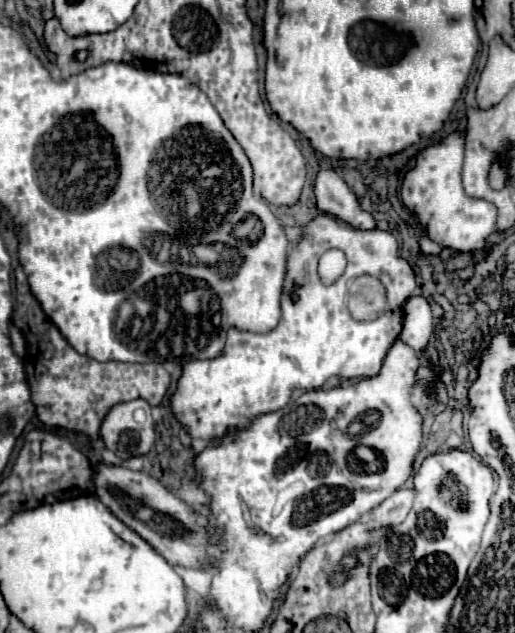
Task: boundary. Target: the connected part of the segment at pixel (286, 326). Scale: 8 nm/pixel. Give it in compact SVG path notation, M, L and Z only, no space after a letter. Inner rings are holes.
M328 214L316 216L310 224L302 228L302 232L304 234L300 238L300 244L288 258L288 276L285 276L285 288L283 288L280 301L281 308L284 310L280 324L266 334L252 334L252 332L242 332L242 330L232 328L228 332L228 340L226 340L226 348L222 356L214 360L192 360L184 366L184 374L178 382L178 390L172 396L172 410L182 422L182 426L190 432L192 438L212 442L230 432L244 430L250 426L250 418L284 408L290 402L292 390L296 388L316 390L332 376L346 378L346 380L376 376L380 372L384 356L388 354L392 344L398 340L398 334L402 330L402 320L404 320L404 304L412 296L416 288L416 280L414 280L414 274L412 274L414 270L410 268L408 260L404 260L398 254L396 238L384 230L362 232L352 226L344 226L338 220L334 220L334 216L328 216ZM330 248L342 250L348 258L348 266L336 284L324 286L320 278L316 276L316 266L318 266L320 256ZM360 274L370 274L370 276L380 278L388 292L388 312L382 318L376 318L372 322L352 320L346 306L346 296L344 296L346 278L354 278Z

